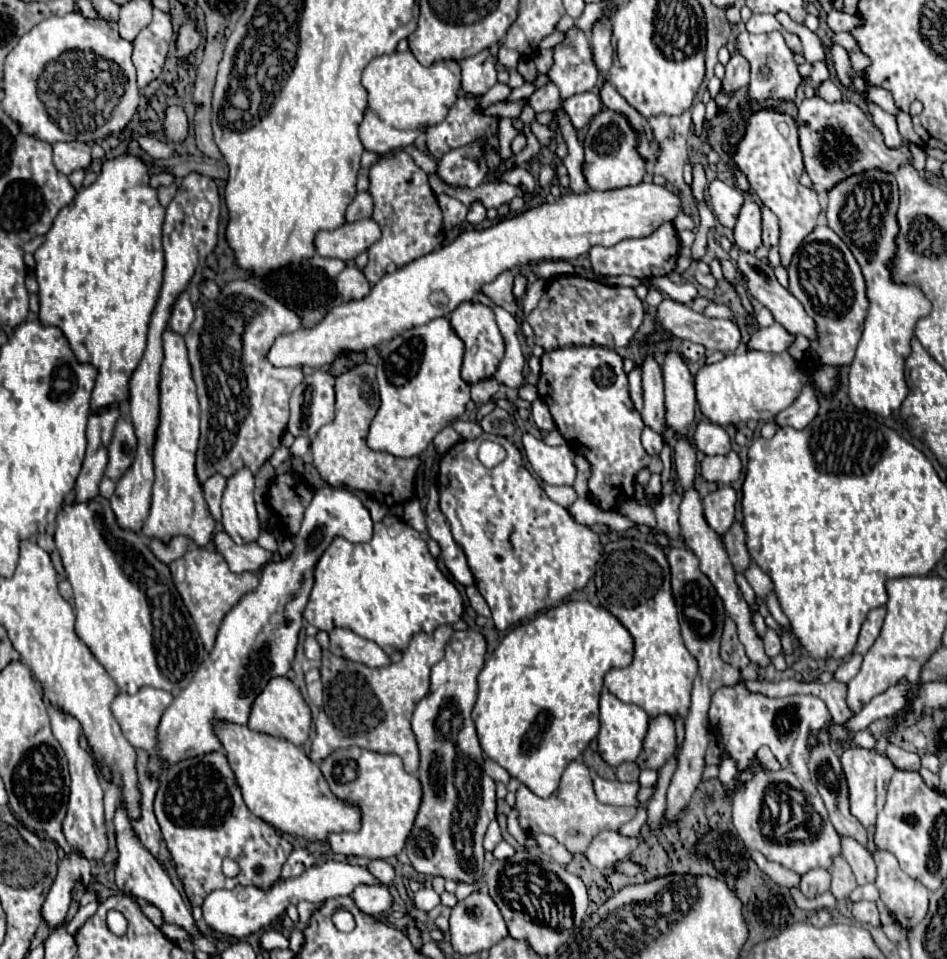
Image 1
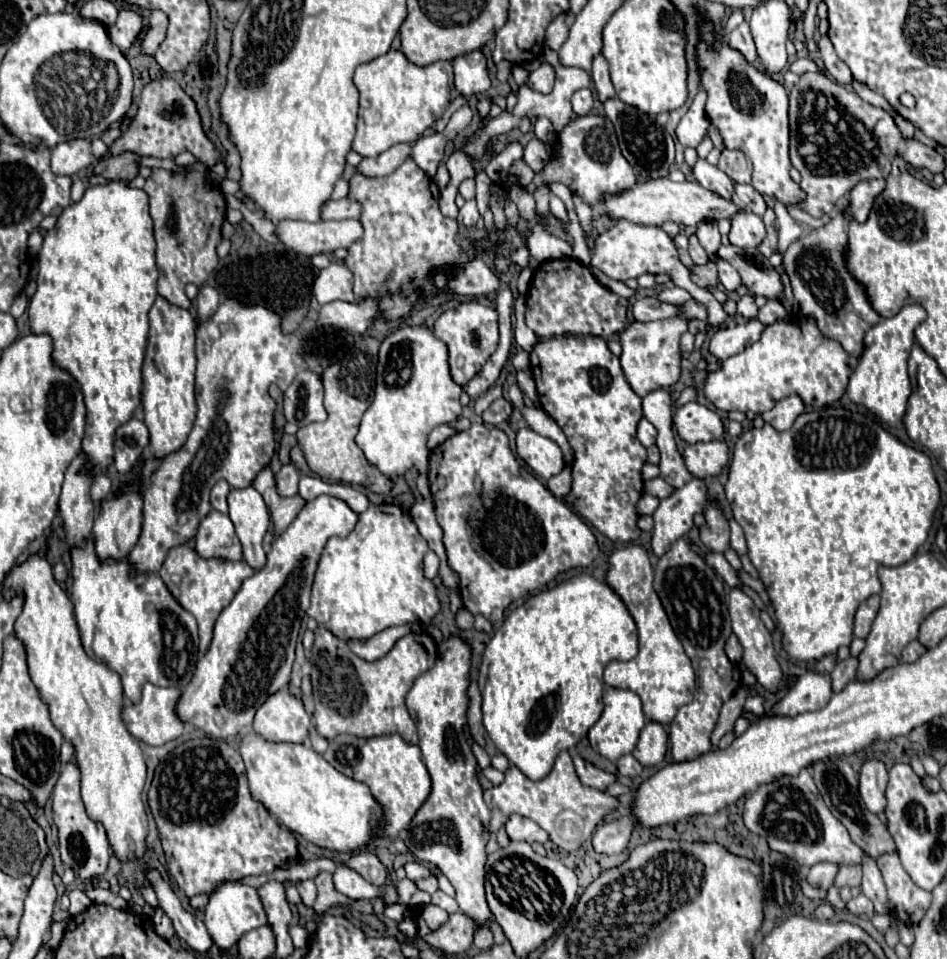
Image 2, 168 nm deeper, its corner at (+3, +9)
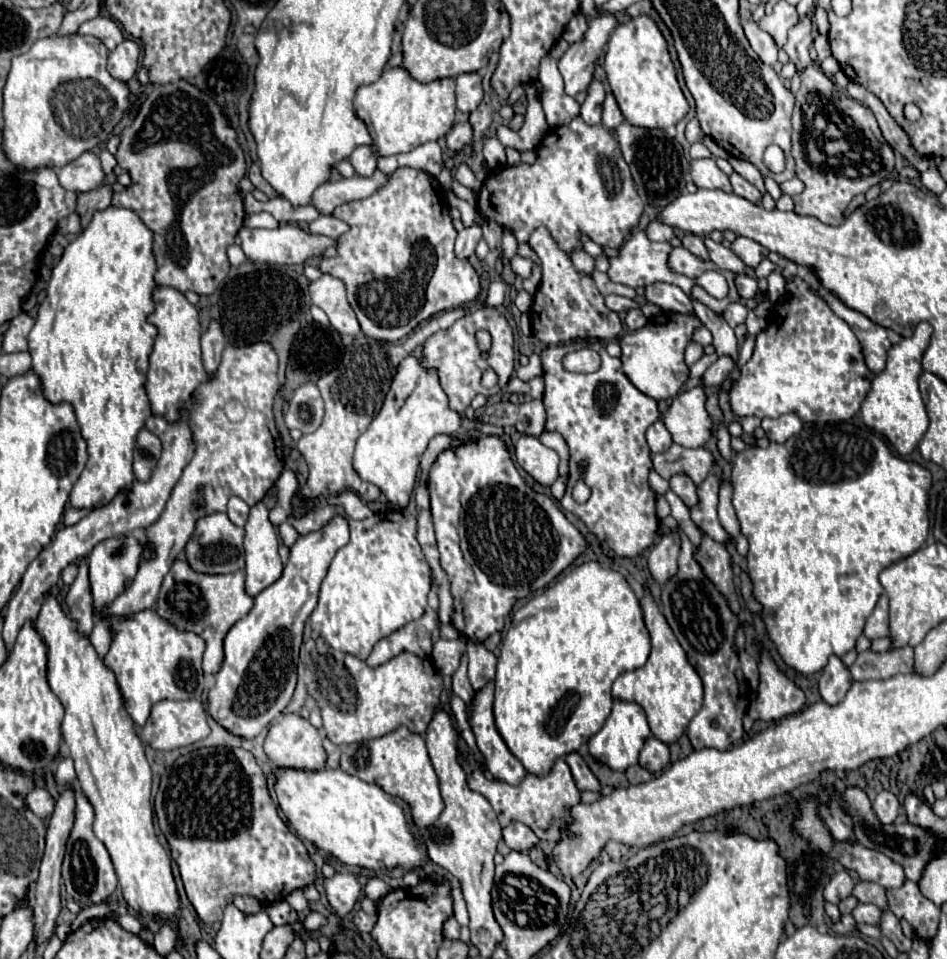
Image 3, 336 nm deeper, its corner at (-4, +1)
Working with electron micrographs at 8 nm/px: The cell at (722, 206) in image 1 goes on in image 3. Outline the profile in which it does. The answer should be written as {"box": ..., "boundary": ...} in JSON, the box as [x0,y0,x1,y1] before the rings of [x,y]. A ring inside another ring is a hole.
{"box":[693,159,731,193],"boundary":[[[697,159],[693,161],[693,181],[697,187],[703,189],[721,189],[725,193],[731,193],[731,183],[729,177],[715,165],[713,159]]]}

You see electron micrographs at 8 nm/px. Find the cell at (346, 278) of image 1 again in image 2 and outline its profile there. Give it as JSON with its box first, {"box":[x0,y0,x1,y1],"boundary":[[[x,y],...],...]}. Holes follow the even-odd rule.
{"box":[312,263,356,305],"boundary":[[[330,263],[326,269],[322,269],[314,279],[312,291],[320,305],[332,303],[336,299],[348,303],[356,301],[352,293],[352,273],[342,263]]]}

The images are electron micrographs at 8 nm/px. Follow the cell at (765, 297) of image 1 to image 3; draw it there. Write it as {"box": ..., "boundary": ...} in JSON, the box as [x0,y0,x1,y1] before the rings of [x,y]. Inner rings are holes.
{"box":[705,237,757,279],"boundary":[[[705,237],[705,245],[707,245],[707,249],[709,249],[709,259],[719,267],[719,269],[727,269],[727,271],[733,271],[733,273],[737,273],[737,275],[749,275],[749,277],[755,277],[757,279],[757,275],[755,275],[755,269],[753,267],[749,267],[749,265],[745,265],[729,247],[723,247],[721,243],[715,243],[715,241],[711,241],[709,237]]]}

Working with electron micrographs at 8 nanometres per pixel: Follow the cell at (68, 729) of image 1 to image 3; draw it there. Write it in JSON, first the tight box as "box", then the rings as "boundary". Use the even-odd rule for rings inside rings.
{"box":[63,789,117,907],"boundary":[[[75,789],[75,825],[71,829],[69,841],[67,841],[67,853],[63,861],[63,883],[67,889],[67,895],[71,895],[81,907],[89,907],[95,903],[105,901],[117,887],[117,875],[111,861],[111,855],[107,847],[93,835],[93,807],[89,799],[83,795],[83,791]]]}

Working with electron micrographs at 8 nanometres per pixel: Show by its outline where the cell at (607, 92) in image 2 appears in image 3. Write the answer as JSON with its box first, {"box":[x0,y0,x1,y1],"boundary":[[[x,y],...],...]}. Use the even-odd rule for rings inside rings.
{"box":[603,89,625,129],"boundary":[[[607,89],[605,101],[603,101],[603,125],[605,125],[607,129],[615,129],[623,119],[625,119],[625,117],[623,117],[623,113],[621,113],[621,109],[619,109],[613,93]]]}

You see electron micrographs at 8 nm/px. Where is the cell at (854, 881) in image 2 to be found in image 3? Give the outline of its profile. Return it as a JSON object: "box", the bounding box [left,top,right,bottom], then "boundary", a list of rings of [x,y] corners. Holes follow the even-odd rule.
{"box":[853,881,887,909],"boundary":[[[859,881],[853,887],[853,895],[859,899],[859,903],[873,903],[879,909],[887,909],[887,897],[885,897],[885,889],[879,887],[877,883],[869,883],[869,881]]]}

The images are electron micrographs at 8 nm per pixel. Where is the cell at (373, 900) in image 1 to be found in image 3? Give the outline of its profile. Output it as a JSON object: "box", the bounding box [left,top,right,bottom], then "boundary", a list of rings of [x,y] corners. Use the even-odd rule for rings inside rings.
{"box":[325,873,361,917],"boundary":[[[337,873],[335,877],[325,879],[325,891],[339,917],[347,915],[361,897],[361,885],[353,873]]]}

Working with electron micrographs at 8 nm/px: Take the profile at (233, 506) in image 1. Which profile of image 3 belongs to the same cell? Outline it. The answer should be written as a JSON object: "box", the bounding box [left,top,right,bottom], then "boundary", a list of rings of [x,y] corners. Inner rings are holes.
{"box":[245,501,283,595],"boundary":[[[263,501],[251,507],[245,525],[245,561],[247,561],[247,593],[257,595],[263,587],[269,587],[279,579],[283,565],[277,553],[279,541],[273,523],[269,521],[269,509]]]}

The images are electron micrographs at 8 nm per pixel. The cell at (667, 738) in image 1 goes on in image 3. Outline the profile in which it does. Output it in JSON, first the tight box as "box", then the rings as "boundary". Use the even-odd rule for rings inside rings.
{"box":[639,737,669,775],"boundary":[[[649,737],[645,741],[645,747],[641,749],[639,765],[645,767],[647,771],[651,771],[653,775],[661,773],[669,765],[669,747],[663,741],[659,741],[657,737]]]}

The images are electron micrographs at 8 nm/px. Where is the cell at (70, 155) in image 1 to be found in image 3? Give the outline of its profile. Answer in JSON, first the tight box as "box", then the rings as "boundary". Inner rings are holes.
{"box":[59,151,105,193],"boundary":[[[85,151],[75,161],[67,163],[65,167],[59,169],[59,183],[67,191],[75,191],[75,193],[91,191],[91,189],[99,187],[103,183],[103,179],[105,179],[105,175],[101,169],[101,161],[91,151]]]}

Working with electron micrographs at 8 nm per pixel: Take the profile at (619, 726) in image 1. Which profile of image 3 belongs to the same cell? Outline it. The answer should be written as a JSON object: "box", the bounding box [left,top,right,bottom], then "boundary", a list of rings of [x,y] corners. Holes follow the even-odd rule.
{"box":[589,699,651,771],"boundary":[[[615,699],[613,701],[613,711],[607,717],[603,729],[599,733],[595,733],[589,739],[589,753],[599,759],[601,763],[609,765],[615,771],[625,771],[627,767],[635,765],[639,759],[639,751],[645,743],[645,739],[651,735],[651,729],[647,725],[647,717],[645,711],[637,705],[637,703],[629,703],[623,699]]]}

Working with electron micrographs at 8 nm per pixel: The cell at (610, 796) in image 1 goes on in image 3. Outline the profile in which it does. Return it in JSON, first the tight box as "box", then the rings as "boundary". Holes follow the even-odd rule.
{"box":[565,753,601,791],"boundary":[[[579,753],[567,755],[565,761],[571,767],[571,773],[575,777],[575,785],[579,787],[579,791],[601,791],[601,783],[591,773],[591,769],[587,767],[587,763],[581,759]]]}

